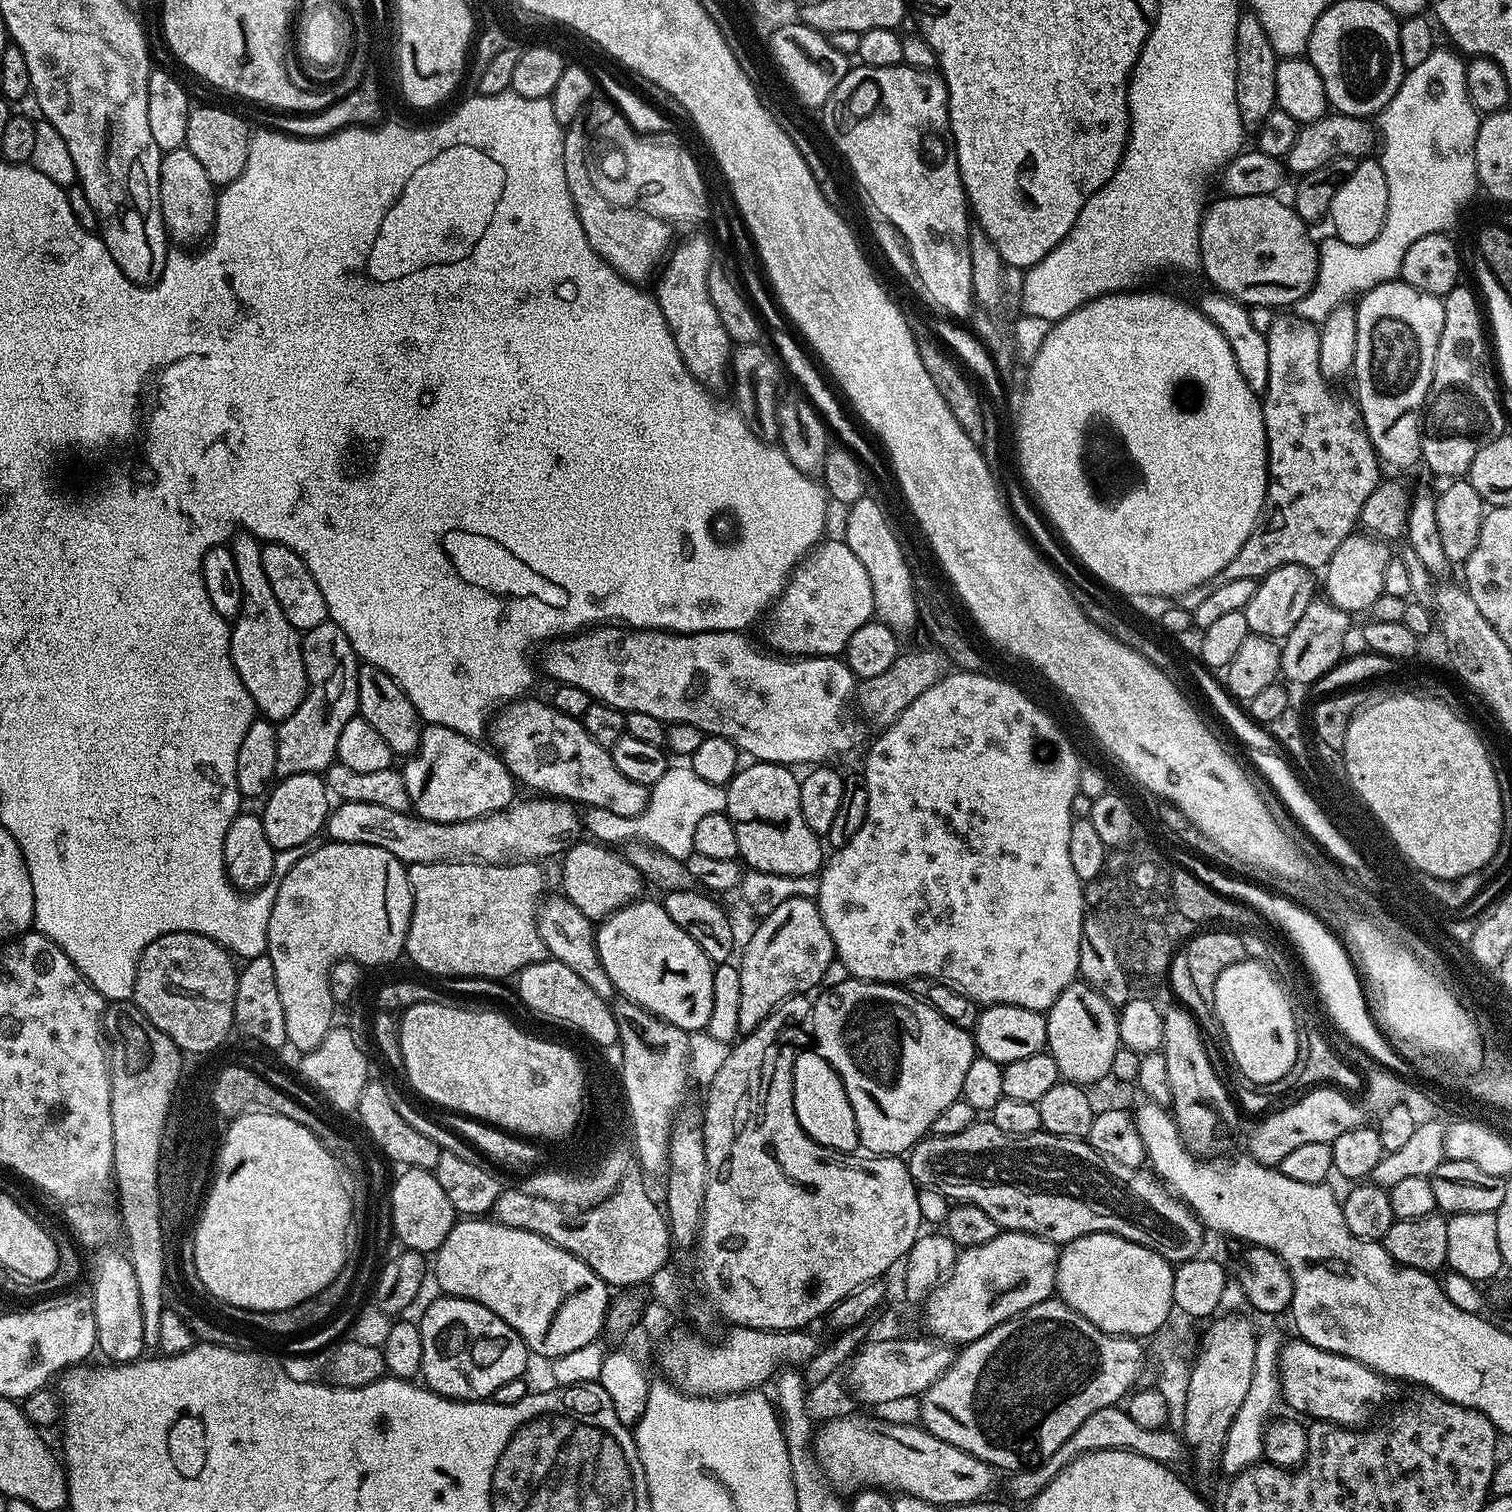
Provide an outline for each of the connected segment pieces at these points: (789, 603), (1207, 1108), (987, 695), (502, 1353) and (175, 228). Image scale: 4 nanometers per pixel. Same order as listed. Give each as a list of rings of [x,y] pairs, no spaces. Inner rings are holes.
[[[843,539],[830,540],[821,543],[793,572],[783,595],[771,609],[768,640],[777,653],[839,657],[854,632],[873,619],[874,590],[866,566],[858,562],[854,550]]]
[[[1164,1008],[1160,1021],[1164,1043],[1162,1051],[1166,1058],[1166,1067],[1170,1073],[1170,1111],[1180,1128],[1180,1134],[1197,1153],[1218,1154],[1228,1144],[1232,1136],[1232,1127],[1236,1124],[1236,1108],[1232,1105],[1232,1096],[1226,1085],[1220,1081],[1212,1060],[1208,1057],[1208,1048],[1200,1037],[1197,1017],[1187,1008]]]
[[[980,670],[976,672],[949,671],[937,684],[930,686],[930,690],[918,694],[918,698],[914,698],[914,702],[910,702],[910,706],[906,706],[906,710],[902,710],[899,718],[893,724],[887,725],[881,731],[884,733],[873,742],[872,749],[869,750],[868,757],[864,760],[864,769],[862,769],[868,791],[866,818],[862,822],[862,826],[858,826],[858,834],[854,834],[854,838],[850,838],[850,842],[846,842],[846,846],[835,849],[827,857],[826,863],[819,873],[821,888],[818,903],[822,922],[826,922],[826,930],[830,930],[832,945],[836,947],[835,959],[844,963],[849,977],[878,984],[896,984],[904,982],[900,980],[912,980],[915,976],[925,976],[925,981],[943,982],[955,986],[964,993],[969,1001],[977,1000],[980,1006],[1009,1004],[1010,1006],[1022,1006],[1026,1010],[1047,1013],[1062,994],[1062,990],[1066,990],[1066,986],[1070,986],[1077,979],[1080,971],[1080,943],[1082,942],[1082,922],[1086,915],[1086,909],[1084,909],[1084,904],[1086,908],[1086,888],[1078,878],[1078,874],[1074,874],[1074,866],[1070,862],[1070,826],[1073,822],[1070,814],[1070,802],[1073,801],[1074,794],[1080,790],[1082,761],[1076,757],[1076,752],[1072,749],[1067,734],[1022,689],[1015,688],[1008,680],[999,680],[996,676],[983,676],[984,674]]]
[[[437,1295],[437,1300],[432,1300],[424,1308],[424,1313],[418,1316],[420,1333],[422,1334],[422,1380],[439,1396],[447,1396],[450,1400],[488,1400],[505,1382],[514,1382],[514,1378],[524,1375],[526,1360],[529,1354],[524,1339],[514,1331],[498,1314],[486,1310],[473,1300]]]
[[[187,146],[163,153],[160,158],[160,209],[165,229],[173,241],[207,237],[216,223],[217,185],[206,178],[206,170]]]

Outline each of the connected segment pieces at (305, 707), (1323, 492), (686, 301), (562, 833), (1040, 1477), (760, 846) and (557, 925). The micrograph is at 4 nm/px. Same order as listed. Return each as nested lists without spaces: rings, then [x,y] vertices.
[[[325,622],[303,633],[300,649],[304,659],[304,669],[308,675],[308,690],[304,693],[304,700],[298,706],[298,710],[290,714],[290,718],[276,724],[276,737],[278,738],[276,775],[280,778],[307,772],[320,774],[329,768],[336,760],[338,738],[346,727],[346,722],[350,722],[358,714],[360,706],[358,698],[360,664],[356,651],[350,646],[350,638],[346,638],[346,634],[337,624]]]
[[[1289,314],[1278,317],[1266,328],[1266,335],[1270,350],[1270,378],[1262,393],[1262,403],[1268,443],[1266,504],[1270,512],[1272,508],[1272,520],[1265,519],[1253,530],[1250,538],[1246,538],[1242,550],[1238,550],[1238,554],[1234,554],[1234,558],[1230,558],[1224,567],[1224,580],[1250,578],[1259,581],[1283,564],[1297,564],[1313,570],[1327,568],[1334,550],[1338,550],[1344,539],[1357,531],[1362,506],[1366,506],[1366,498],[1374,494],[1377,484],[1382,480],[1381,465],[1358,419],[1357,409],[1351,403],[1348,405],[1336,400],[1328,389],[1331,388],[1329,381],[1325,380],[1318,366],[1320,328],[1303,320],[1301,316]]]
[[[692,236],[675,248],[676,245],[667,253],[659,269],[660,281],[656,284],[654,295],[672,330],[682,362],[686,362],[695,380],[713,386],[723,376],[725,379],[729,371],[734,341],[726,334],[726,326],[722,326],[722,318],[718,318],[714,302],[710,302],[708,279],[714,263],[712,244],[704,236]]]
[[[532,798],[513,803],[501,812],[492,812],[489,816],[479,816],[476,820],[463,820],[439,824],[423,820],[411,811],[399,812],[386,810],[386,806],[374,806],[374,802],[340,802],[328,813],[326,836],[329,841],[338,844],[361,844],[362,846],[378,846],[403,864],[440,864],[443,862],[475,862],[478,864],[502,864],[506,858],[523,858],[528,862],[536,862],[539,856],[552,856],[563,853],[573,842],[582,836],[582,822],[576,816],[569,803],[556,798]]]
[[[1120,1406],[1098,1410],[1094,1414],[1090,1414],[1090,1418],[1086,1418],[1086,1422],[1082,1422],[1082,1426],[1078,1426],[1078,1430],[1074,1430],[1074,1434],[1070,1434],[1070,1438],[1066,1438],[1066,1442],[1062,1442],[1062,1446],[1058,1446],[1058,1450],[1054,1450],[1054,1454],[1050,1454],[1050,1458],[1042,1461],[1037,1468],[1026,1468],[1023,1472],[1017,1472],[1011,1477],[1013,1496],[1011,1499],[1031,1502],[1038,1493],[1046,1490],[1046,1486],[1050,1486],[1050,1482],[1054,1482],[1054,1478],[1058,1478],[1058,1474],[1062,1474],[1072,1462],[1079,1456],[1086,1455],[1087,1452],[1133,1452],[1142,1454],[1142,1458],[1156,1460],[1159,1464],[1175,1465],[1175,1460],[1186,1452],[1186,1444],[1177,1433],[1176,1437],[1174,1433],[1168,1431],[1167,1427],[1146,1430],[1142,1426],[1136,1425],[1129,1418],[1127,1411]]]
[[[752,762],[741,767],[727,784],[727,814],[730,822],[734,822],[734,834],[738,834],[739,859],[749,869],[769,872],[778,875],[817,875],[826,860],[825,845],[821,837],[815,836],[806,826],[806,818],[802,818],[802,802],[800,801],[800,780],[791,767],[782,764],[765,764]]]
[[[556,894],[553,900],[547,900],[543,901],[539,909],[538,923],[542,942],[546,946],[549,957],[570,966],[570,970],[574,970],[574,974],[578,974],[578,978],[582,978],[582,982],[586,982],[586,986],[590,986],[590,990],[598,994],[598,998],[611,1001],[617,995],[617,991],[596,954],[593,921],[588,920],[586,914],[582,914],[582,910],[578,910],[578,906],[564,899],[563,895]]]

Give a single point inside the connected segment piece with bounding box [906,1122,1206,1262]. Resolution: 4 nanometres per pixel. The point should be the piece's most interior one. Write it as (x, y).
(1056, 1187)

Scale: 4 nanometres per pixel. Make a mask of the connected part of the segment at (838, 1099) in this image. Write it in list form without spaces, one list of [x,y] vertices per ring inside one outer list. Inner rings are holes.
[[[815,1049],[800,1050],[792,1067],[792,1101],[799,1125],[812,1140],[835,1152],[855,1153],[859,1149],[860,1136],[854,1122],[853,1107],[846,1098],[840,1076]]]

